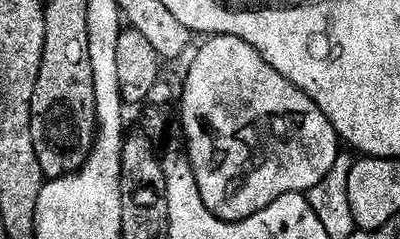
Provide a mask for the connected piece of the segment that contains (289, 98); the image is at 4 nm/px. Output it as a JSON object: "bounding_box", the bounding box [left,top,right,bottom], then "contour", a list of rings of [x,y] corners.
{"bounding_box":[182,35,340,223],"contour":[[[215,35],[207,38],[203,43],[206,44],[199,49],[198,56],[195,57],[194,64],[191,65],[190,72],[186,75],[186,84],[182,87],[182,131],[186,134],[187,139],[184,154],[190,161],[198,192],[206,208],[216,218],[225,219],[227,223],[236,223],[239,219],[246,219],[247,216],[267,207],[272,201],[284,197],[288,193],[313,192],[315,187],[319,187],[323,181],[331,178],[330,170],[333,169],[334,162],[338,159],[340,140],[333,125],[328,121],[328,117],[324,117],[321,109],[300,89],[296,89],[296,85],[292,85],[292,81],[288,81],[283,75],[276,73],[276,69],[272,69],[272,65],[268,65],[268,61],[264,61],[262,54],[252,45],[248,45],[248,41],[240,41],[240,37],[231,35]]]}

